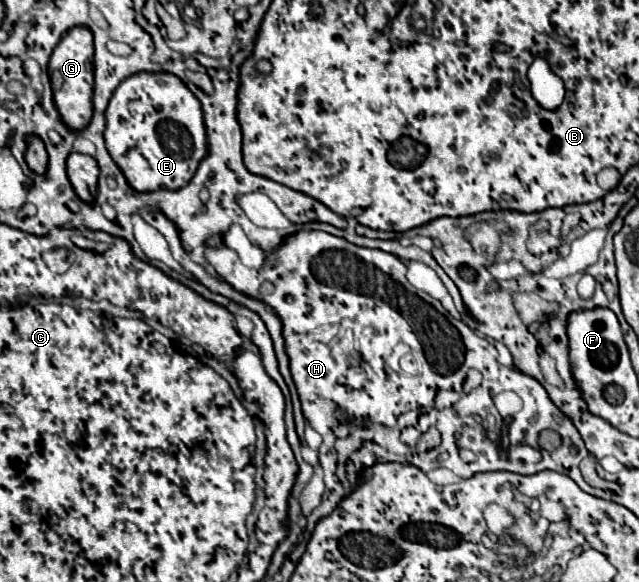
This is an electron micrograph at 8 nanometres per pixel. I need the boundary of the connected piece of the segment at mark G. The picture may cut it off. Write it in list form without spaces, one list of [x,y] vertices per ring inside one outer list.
[[[77,26],[67,32],[67,36],[53,50],[49,62],[49,78],[53,88],[53,100],[63,124],[73,132],[87,128],[93,116],[93,36],[89,34],[89,30]]]

